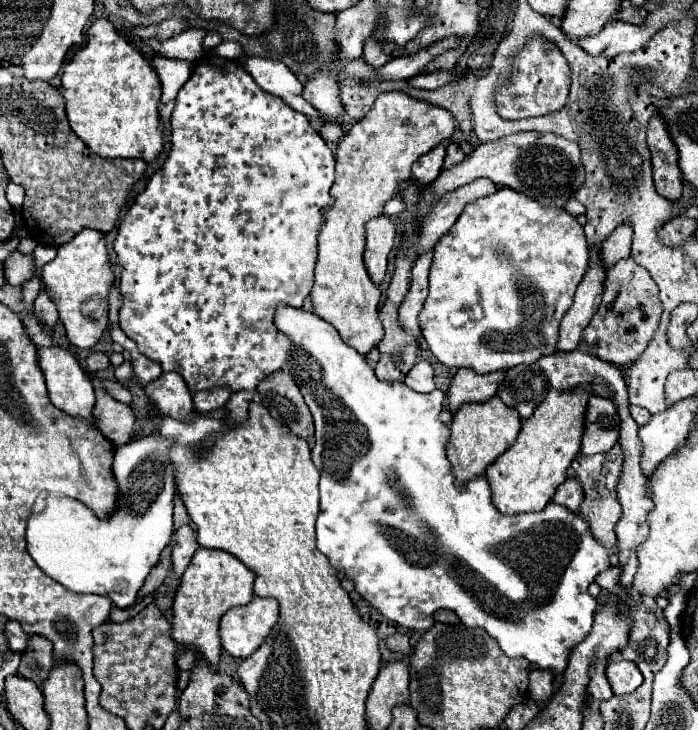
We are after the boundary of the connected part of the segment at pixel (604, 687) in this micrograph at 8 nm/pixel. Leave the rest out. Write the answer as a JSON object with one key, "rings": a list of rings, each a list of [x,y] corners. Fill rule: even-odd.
{"rings":[[[594,659],[592,665],[590,665],[590,683],[588,683],[588,695],[592,699],[598,699],[598,701],[604,701],[604,699],[610,699],[614,693],[610,689],[610,683],[606,679],[606,669],[608,665],[608,659]]]}

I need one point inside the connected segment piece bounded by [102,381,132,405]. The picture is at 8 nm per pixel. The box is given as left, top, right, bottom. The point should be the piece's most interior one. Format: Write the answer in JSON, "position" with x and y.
{"position":[120,393]}

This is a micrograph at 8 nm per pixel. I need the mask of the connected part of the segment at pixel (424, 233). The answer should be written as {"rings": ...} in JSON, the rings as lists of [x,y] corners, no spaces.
{"rings":[[[476,179],[468,185],[458,187],[456,191],[450,191],[440,201],[436,201],[436,205],[432,207],[432,213],[424,221],[422,231],[418,233],[418,239],[414,245],[416,253],[422,255],[424,251],[430,251],[438,243],[438,239],[444,233],[448,233],[448,229],[456,223],[456,219],[460,217],[460,213],[468,203],[488,197],[494,191],[496,191],[496,185],[490,179]]]}

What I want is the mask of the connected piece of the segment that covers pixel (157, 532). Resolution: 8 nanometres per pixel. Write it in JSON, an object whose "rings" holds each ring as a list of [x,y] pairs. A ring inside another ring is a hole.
{"rings":[[[154,433],[134,443],[122,445],[116,449],[114,459],[114,477],[120,487],[118,509],[108,519],[96,519],[80,501],[68,497],[48,497],[48,507],[40,515],[30,515],[26,541],[28,553],[36,565],[54,581],[62,583],[66,589],[76,593],[96,593],[112,599],[116,607],[130,607],[138,599],[138,591],[144,585],[150,569],[156,565],[162,549],[170,543],[172,537],[172,513],[174,513],[174,495],[176,495],[176,475],[174,465],[168,457],[172,439],[164,439]]]}

